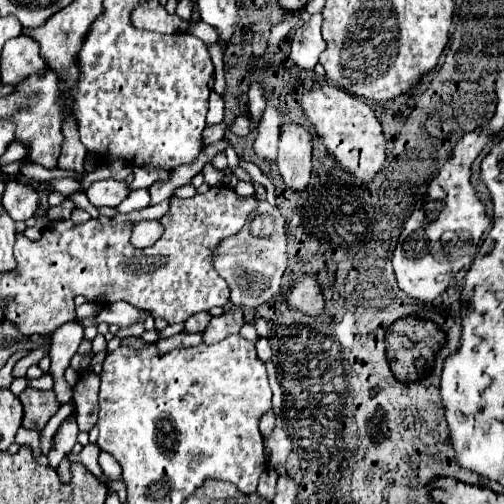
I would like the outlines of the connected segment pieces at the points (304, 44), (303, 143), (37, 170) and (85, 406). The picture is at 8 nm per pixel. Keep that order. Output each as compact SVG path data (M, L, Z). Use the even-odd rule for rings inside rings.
M313 14L291 36L291 58L297 66L305 70L313 70L319 60L319 54L325 50L321 24L323 14Z
M283 122L279 132L277 164L283 182L293 190L303 190L311 174L311 132L297 122Z
M23 163L21 167L22 168L20 170L20 174L32 179L33 178L37 180L42 179L44 181L68 177L75 179L78 178L78 180L81 180L87 174L86 172L84 172L83 174L77 174L69 170L61 170L59 167L48 170L45 167L35 163Z
M95 372L83 374L81 382L73 388L73 400L75 400L75 414L79 430L89 432L91 426L97 422L97 394L99 394L99 376Z

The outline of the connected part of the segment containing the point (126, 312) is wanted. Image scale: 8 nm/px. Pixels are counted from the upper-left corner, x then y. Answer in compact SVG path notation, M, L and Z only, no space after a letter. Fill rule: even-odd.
M119 301L104 305L102 312L93 320L89 318L75 318L75 320L81 322L84 327L91 324L100 324L106 322L109 325L117 325L119 328L127 328L127 326L133 326L133 324L139 324L146 320L149 316L148 312L143 312L132 306L125 301Z

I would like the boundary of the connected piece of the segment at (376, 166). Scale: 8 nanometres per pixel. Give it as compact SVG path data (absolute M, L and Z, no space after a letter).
M323 86L303 94L303 110L315 126L317 134L323 138L327 150L339 160L339 164L353 174L359 182L367 184L377 172L381 172L385 162L385 138L379 120L369 104L347 94L337 86Z

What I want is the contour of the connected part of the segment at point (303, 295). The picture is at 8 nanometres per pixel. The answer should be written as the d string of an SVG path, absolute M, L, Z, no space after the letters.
M311 278L301 280L291 292L289 292L289 304L303 314L319 316L323 312L323 294L319 290L319 284Z

